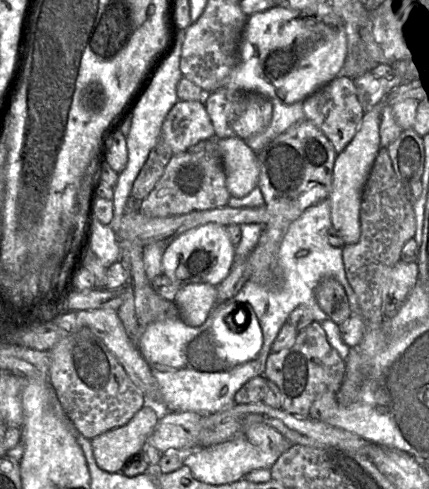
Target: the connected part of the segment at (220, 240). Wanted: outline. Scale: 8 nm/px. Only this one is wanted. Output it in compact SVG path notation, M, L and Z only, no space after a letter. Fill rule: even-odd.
M207 223L182 233L167 246L162 258L163 274L181 285L200 282L217 286L235 262L235 245L229 238L227 226L218 223Z

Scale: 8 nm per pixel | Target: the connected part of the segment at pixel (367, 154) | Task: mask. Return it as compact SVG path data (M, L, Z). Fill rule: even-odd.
M384 99L366 109L355 136L346 148L337 154L334 164L332 189L328 197L331 202L331 227L344 240L345 245L356 243L360 237L362 191L381 148L380 121L383 107Z

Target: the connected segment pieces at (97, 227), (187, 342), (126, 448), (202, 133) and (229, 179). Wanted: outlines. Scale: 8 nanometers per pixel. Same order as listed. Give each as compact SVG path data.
M93 211L91 220L92 241L91 250L100 259L105 267L120 260L120 247L115 231L110 225L102 224Z
M232 298L225 302L217 302L206 321L200 326L189 326L180 317L166 318L150 323L139 337L137 347L159 383L162 402L168 412L192 411L198 413L216 413L232 406L234 404L233 399L235 393L251 378L264 374L267 358L272 352L271 347L268 347L265 336L262 335L262 330L255 312L252 309L248 312L245 304L234 302Z
M143 406L125 425L107 431L91 440L98 466L107 472L122 472L129 458L142 451L160 415L150 406Z
M178 100L165 117L161 138L174 155L200 141L214 139L215 130L204 103Z
M239 138L217 140L216 145L228 191L236 198L246 196L258 185L260 167L257 153Z

